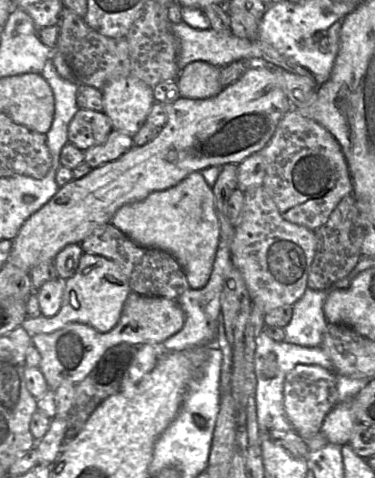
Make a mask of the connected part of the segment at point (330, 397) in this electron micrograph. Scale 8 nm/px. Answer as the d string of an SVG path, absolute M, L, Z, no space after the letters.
M296 365L285 377L284 409L294 431L304 440L321 433L321 426L328 412L337 404L336 372L318 365Z

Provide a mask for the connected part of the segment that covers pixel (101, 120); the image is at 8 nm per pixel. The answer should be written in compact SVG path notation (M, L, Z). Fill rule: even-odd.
M78 109L68 126L68 142L79 150L102 144L113 130L104 112Z

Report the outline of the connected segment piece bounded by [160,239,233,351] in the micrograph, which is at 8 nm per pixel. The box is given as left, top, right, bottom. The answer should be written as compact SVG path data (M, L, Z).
M220 239L212 272L207 284L200 289L188 289L183 292L176 301L185 314L183 327L174 335L166 339L160 347L164 351L177 351L191 349L197 346L209 346L216 337L218 317L221 313L220 295L224 279L233 268L229 245Z

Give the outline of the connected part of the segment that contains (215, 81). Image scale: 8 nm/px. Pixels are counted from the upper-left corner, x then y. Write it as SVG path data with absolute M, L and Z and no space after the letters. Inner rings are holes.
M206 61L189 63L176 79L181 97L206 99L216 96L224 88L219 80L220 72L220 67Z

